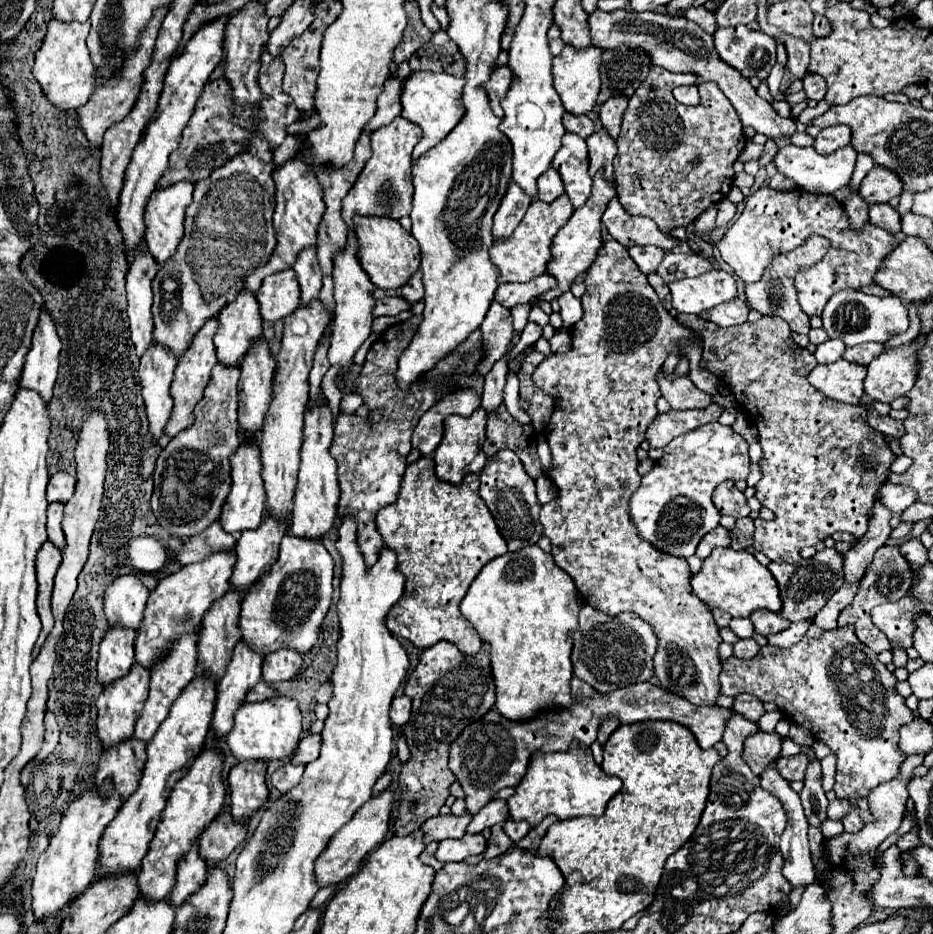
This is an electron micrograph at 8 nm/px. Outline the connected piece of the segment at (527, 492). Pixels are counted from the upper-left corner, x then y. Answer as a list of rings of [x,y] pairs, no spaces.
[[[501,450],[501,454],[497,454],[497,458],[487,462],[487,466],[481,470],[479,478],[481,478],[479,494],[485,500],[487,508],[491,510],[495,524],[507,542],[509,552],[535,544],[543,536],[541,522],[537,518],[541,504],[535,498],[535,480],[525,474],[517,454],[513,454],[511,450]]]

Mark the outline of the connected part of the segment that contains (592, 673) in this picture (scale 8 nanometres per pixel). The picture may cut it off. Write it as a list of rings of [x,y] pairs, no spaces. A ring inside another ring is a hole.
[[[581,604],[579,626],[573,634],[573,672],[599,694],[609,694],[617,688],[635,682],[647,682],[653,676],[653,656],[657,652],[657,636],[653,628],[633,612],[609,616],[589,604]]]

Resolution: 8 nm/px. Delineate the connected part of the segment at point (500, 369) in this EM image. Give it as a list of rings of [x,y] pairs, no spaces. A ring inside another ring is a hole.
[[[497,362],[497,366],[493,366],[493,370],[485,376],[485,384],[483,384],[483,394],[481,394],[481,408],[491,414],[497,410],[497,406],[503,404],[503,388],[505,388],[505,376],[507,376],[507,364]]]

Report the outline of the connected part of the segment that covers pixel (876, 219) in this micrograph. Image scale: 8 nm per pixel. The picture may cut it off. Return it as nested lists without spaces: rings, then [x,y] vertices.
[[[889,204],[881,206],[869,206],[869,224],[887,230],[889,234],[897,234],[901,230],[901,218],[895,208]]]

